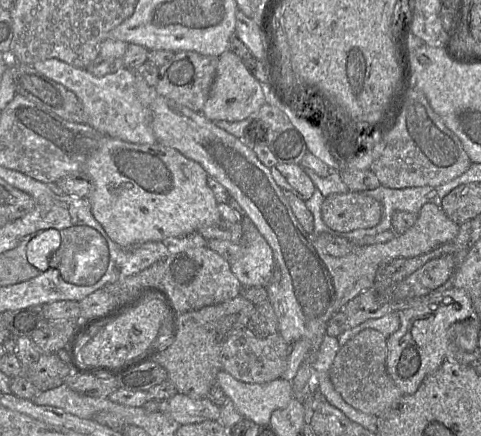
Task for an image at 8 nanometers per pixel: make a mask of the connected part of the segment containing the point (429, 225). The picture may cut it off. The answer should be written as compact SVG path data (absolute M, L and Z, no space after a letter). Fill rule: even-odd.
M135 73L135 89L139 101L152 112L152 130L157 143L173 148L186 158L199 163L209 177L214 178L227 189L230 198L237 201L243 209L244 216L254 223L270 245L275 267L266 289L268 301L272 304L278 319L278 333L290 345L301 339L309 340L311 357L320 348L330 319L343 310L342 300L344 296L368 270L378 270L379 272L382 266L394 259L412 258L426 254L442 244L453 242L459 233L460 225L452 221L442 207L429 202L421 208L415 224L404 233L398 234L384 243L356 248L347 256L333 257L323 251L317 243L315 235L307 233L299 223L283 194L282 188L275 182L270 168L262 164L254 153L252 149L254 142L240 140L208 120L202 113L194 112L158 95L155 88L149 86L139 73Z

